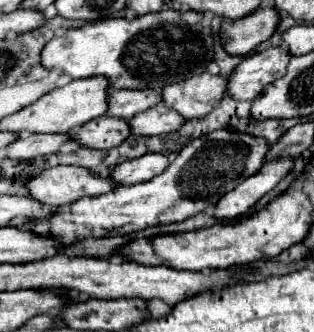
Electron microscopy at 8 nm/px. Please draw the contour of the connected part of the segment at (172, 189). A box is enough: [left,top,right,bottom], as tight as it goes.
[30,130,270,246]

